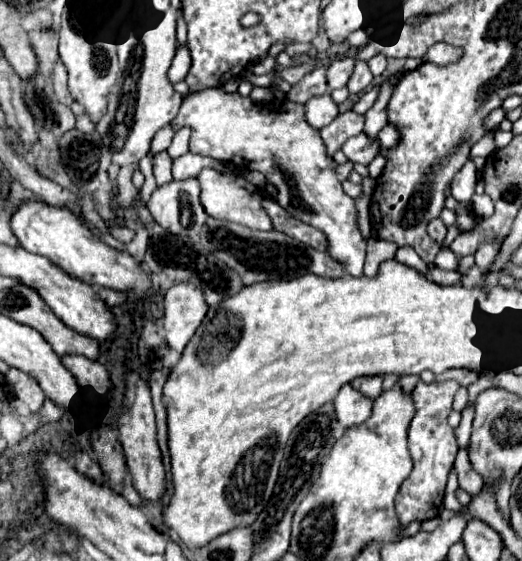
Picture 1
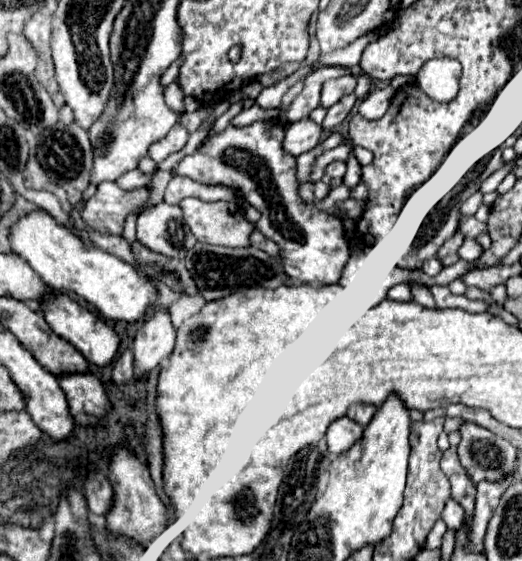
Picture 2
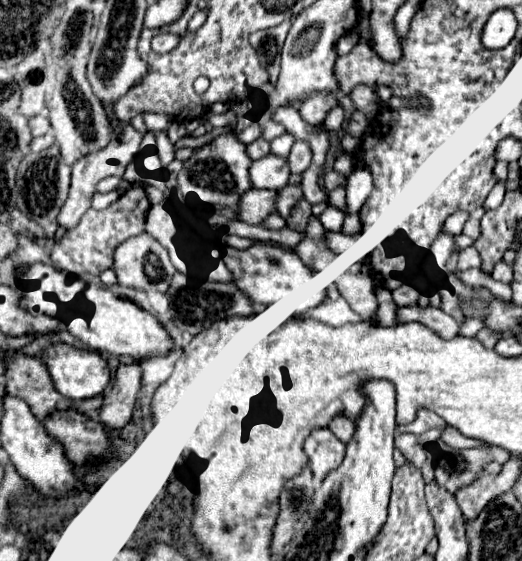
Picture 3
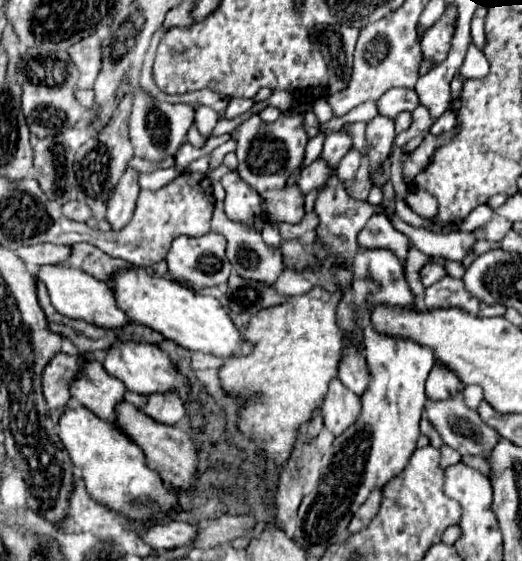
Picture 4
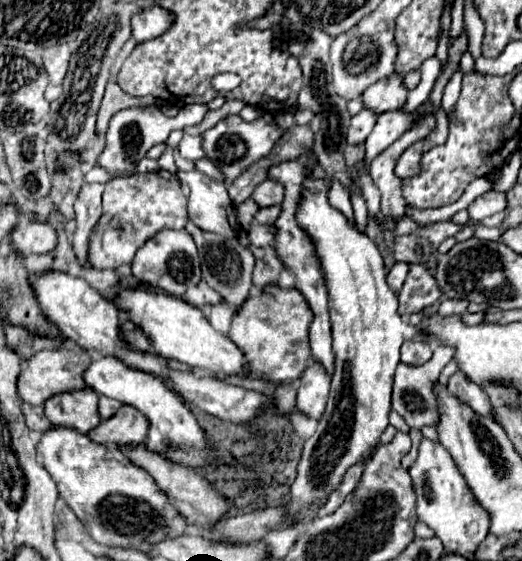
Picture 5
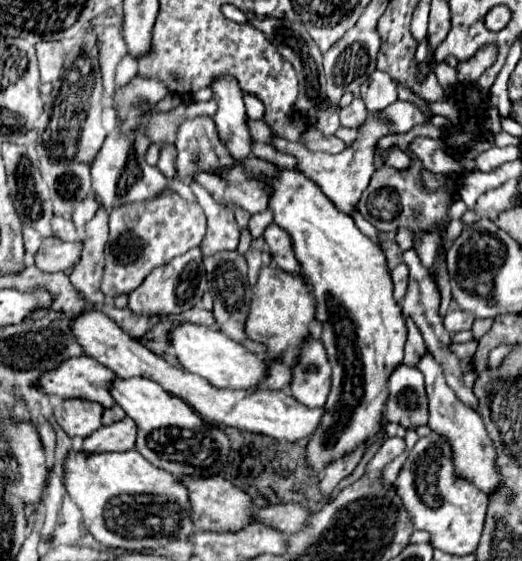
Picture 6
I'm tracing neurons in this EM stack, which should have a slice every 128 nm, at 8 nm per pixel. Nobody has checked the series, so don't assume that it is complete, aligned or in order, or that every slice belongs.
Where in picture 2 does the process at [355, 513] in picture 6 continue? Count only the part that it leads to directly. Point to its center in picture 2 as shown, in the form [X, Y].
[427, 493]

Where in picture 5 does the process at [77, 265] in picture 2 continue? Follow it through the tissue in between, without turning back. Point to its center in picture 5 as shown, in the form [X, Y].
[177, 331]

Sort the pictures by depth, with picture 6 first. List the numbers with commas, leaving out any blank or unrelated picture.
6, 5, 4, 3, 2, 1

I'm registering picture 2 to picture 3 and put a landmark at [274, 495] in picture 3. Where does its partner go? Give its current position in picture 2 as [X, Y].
[281, 462]

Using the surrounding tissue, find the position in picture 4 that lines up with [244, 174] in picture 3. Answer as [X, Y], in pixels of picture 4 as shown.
[305, 164]

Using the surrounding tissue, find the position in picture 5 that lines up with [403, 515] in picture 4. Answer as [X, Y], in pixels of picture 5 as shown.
[385, 505]

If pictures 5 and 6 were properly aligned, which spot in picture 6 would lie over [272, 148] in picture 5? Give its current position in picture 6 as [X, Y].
[271, 142]

